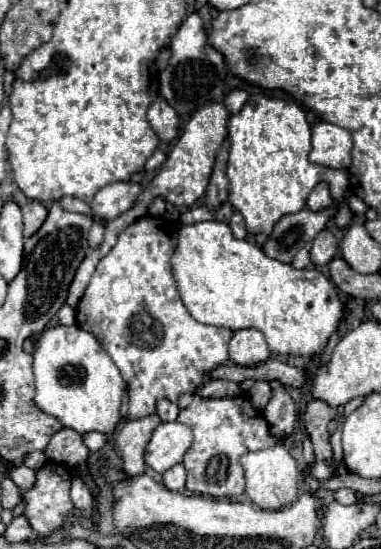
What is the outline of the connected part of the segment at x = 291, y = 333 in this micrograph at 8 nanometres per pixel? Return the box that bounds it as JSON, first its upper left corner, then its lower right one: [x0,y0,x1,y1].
[171,220,343,356]

